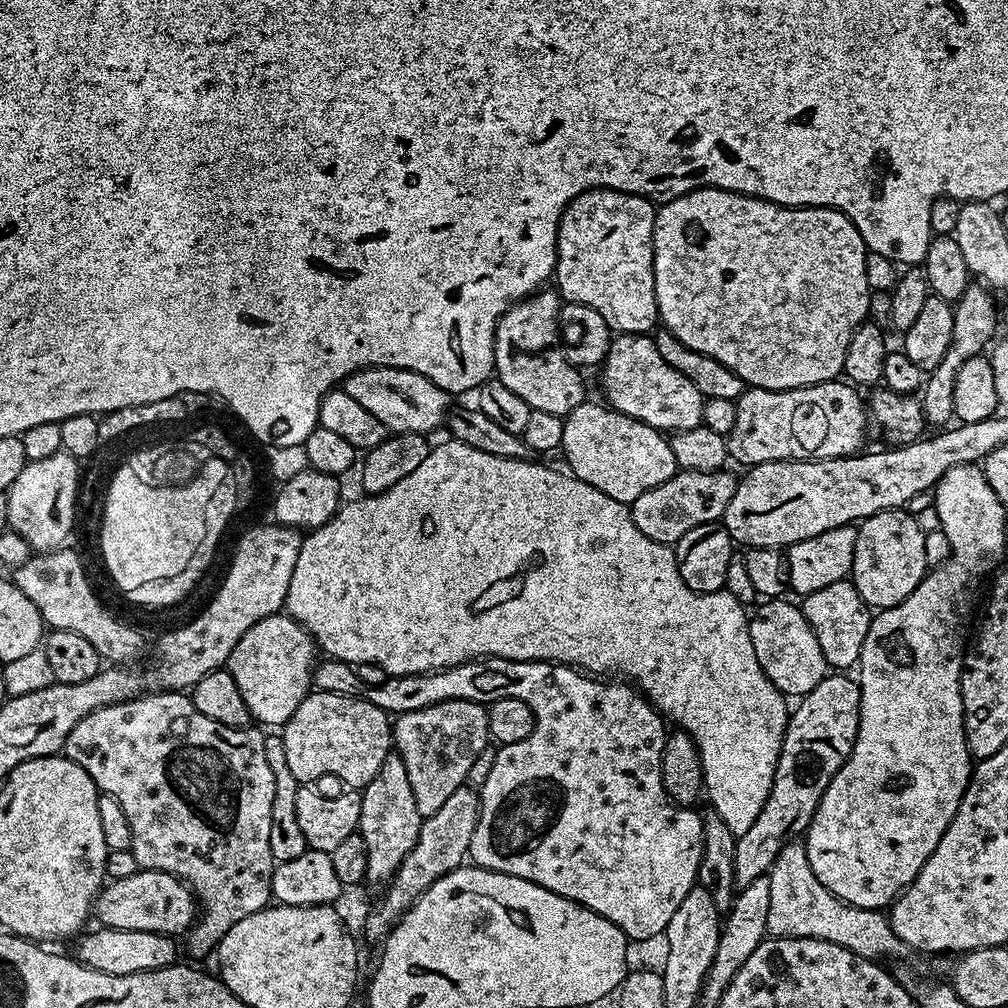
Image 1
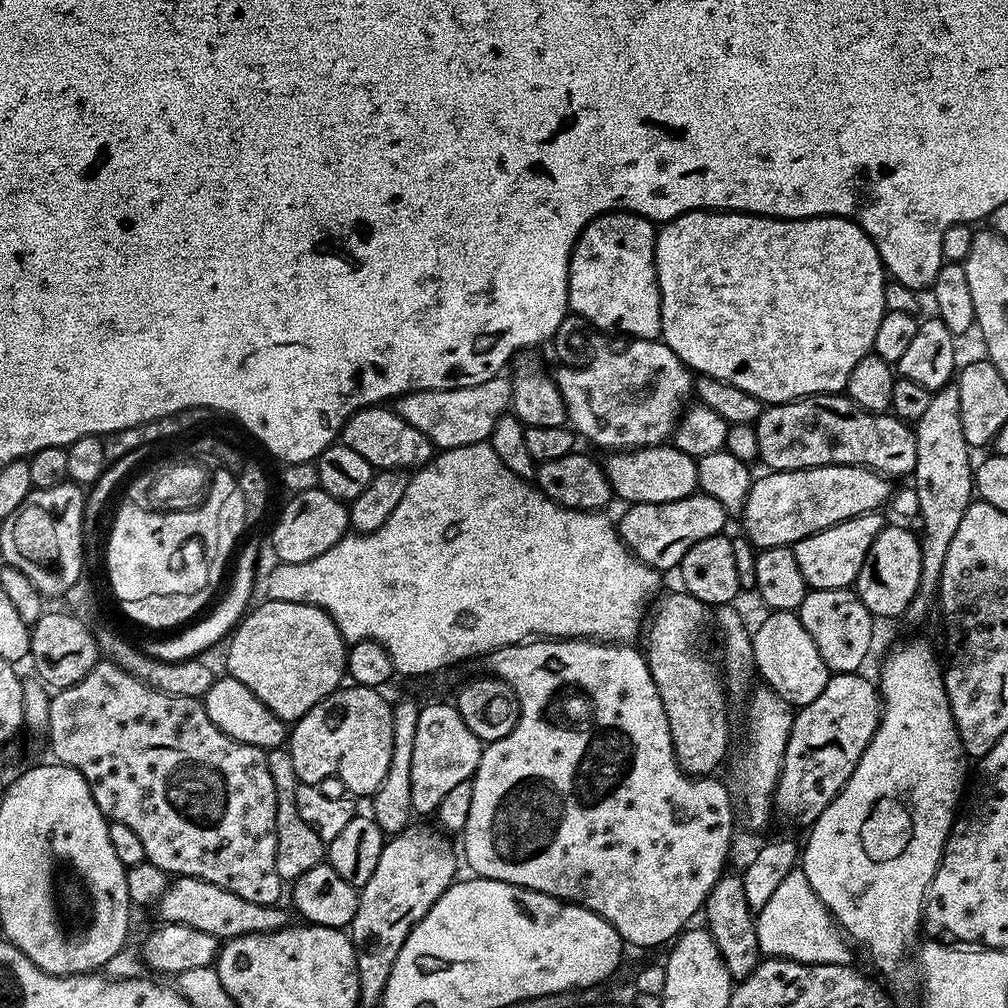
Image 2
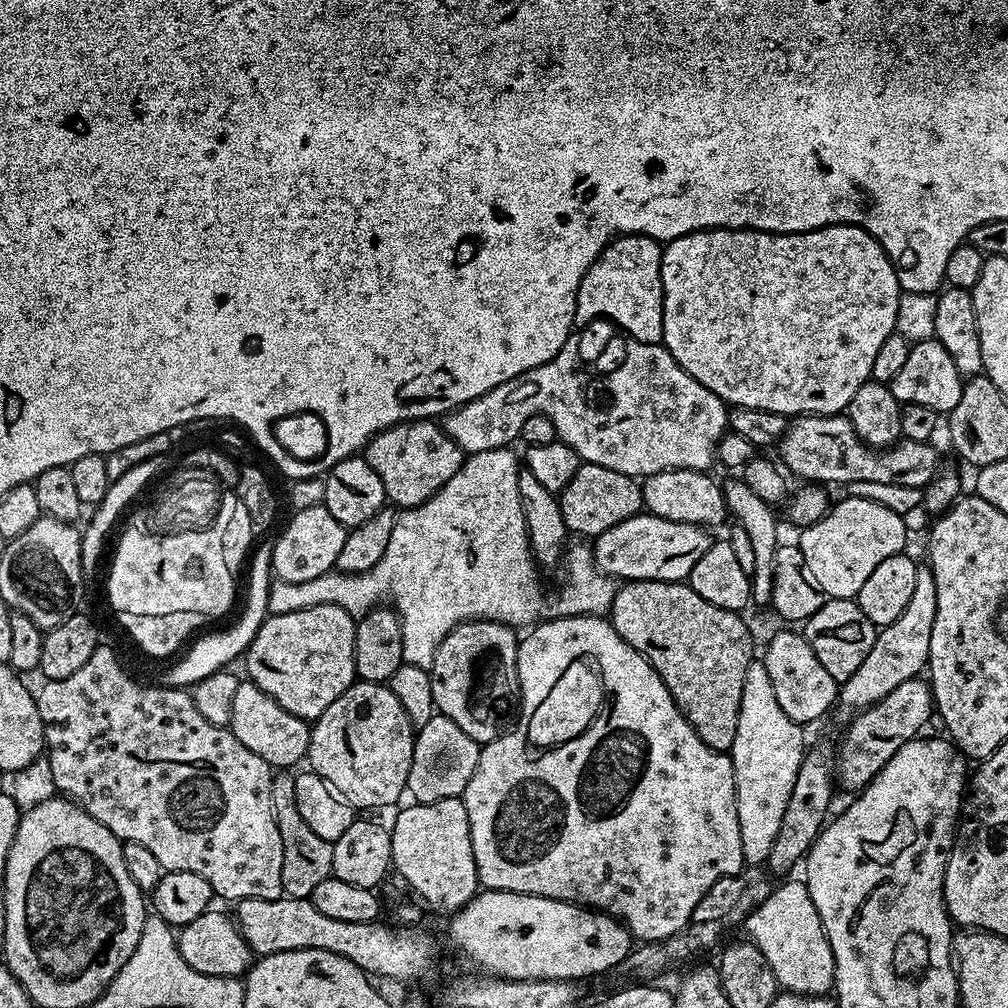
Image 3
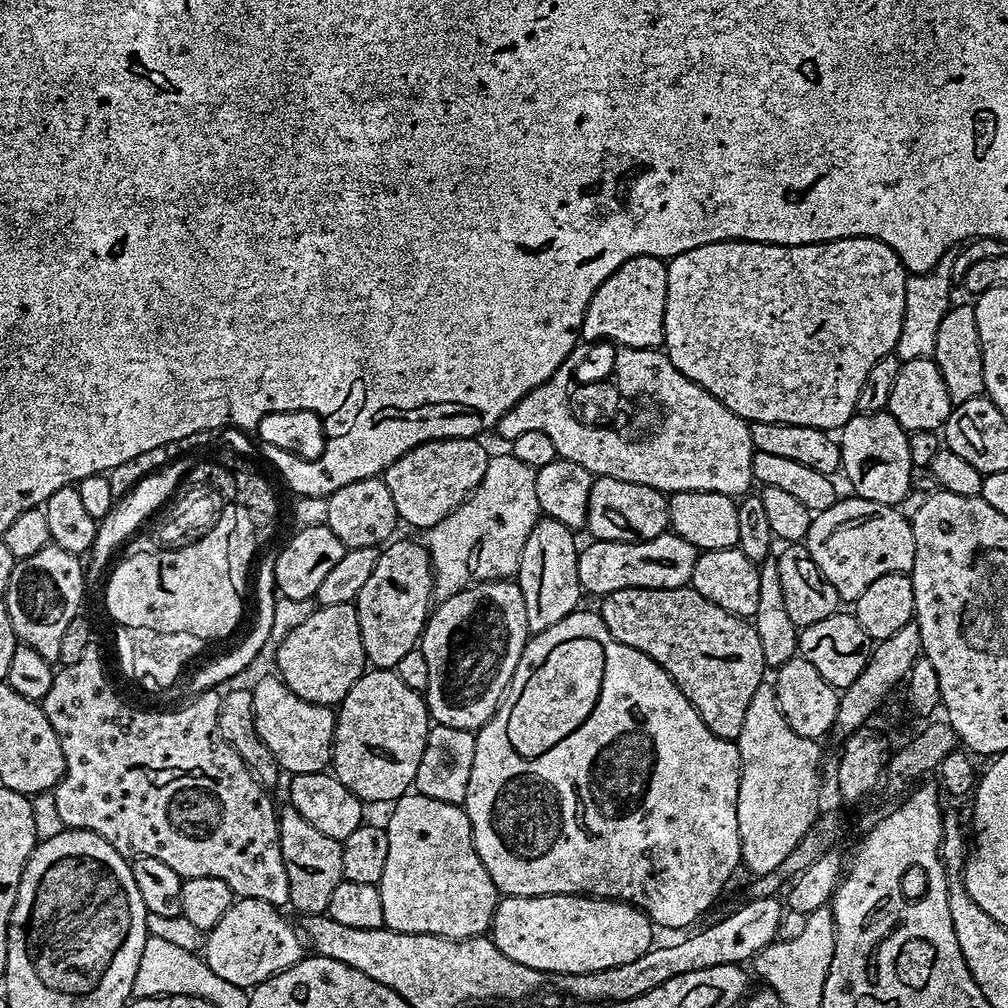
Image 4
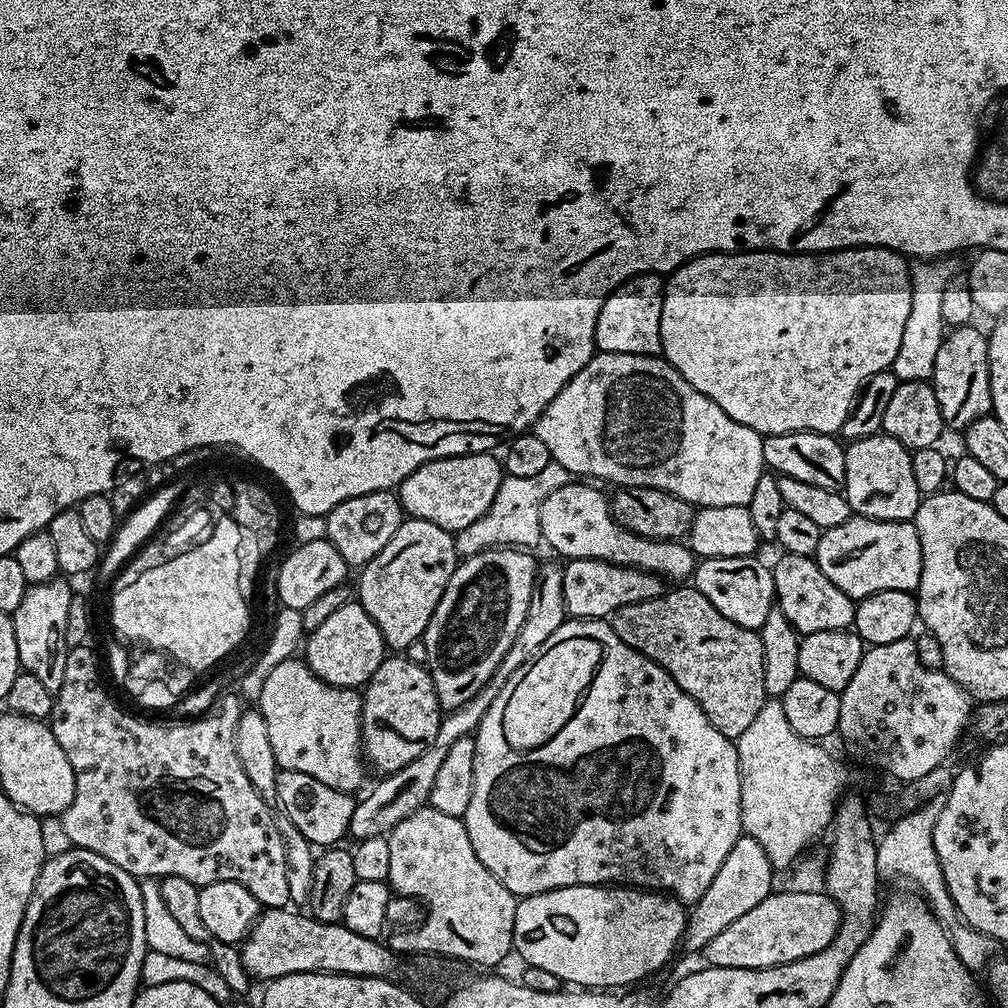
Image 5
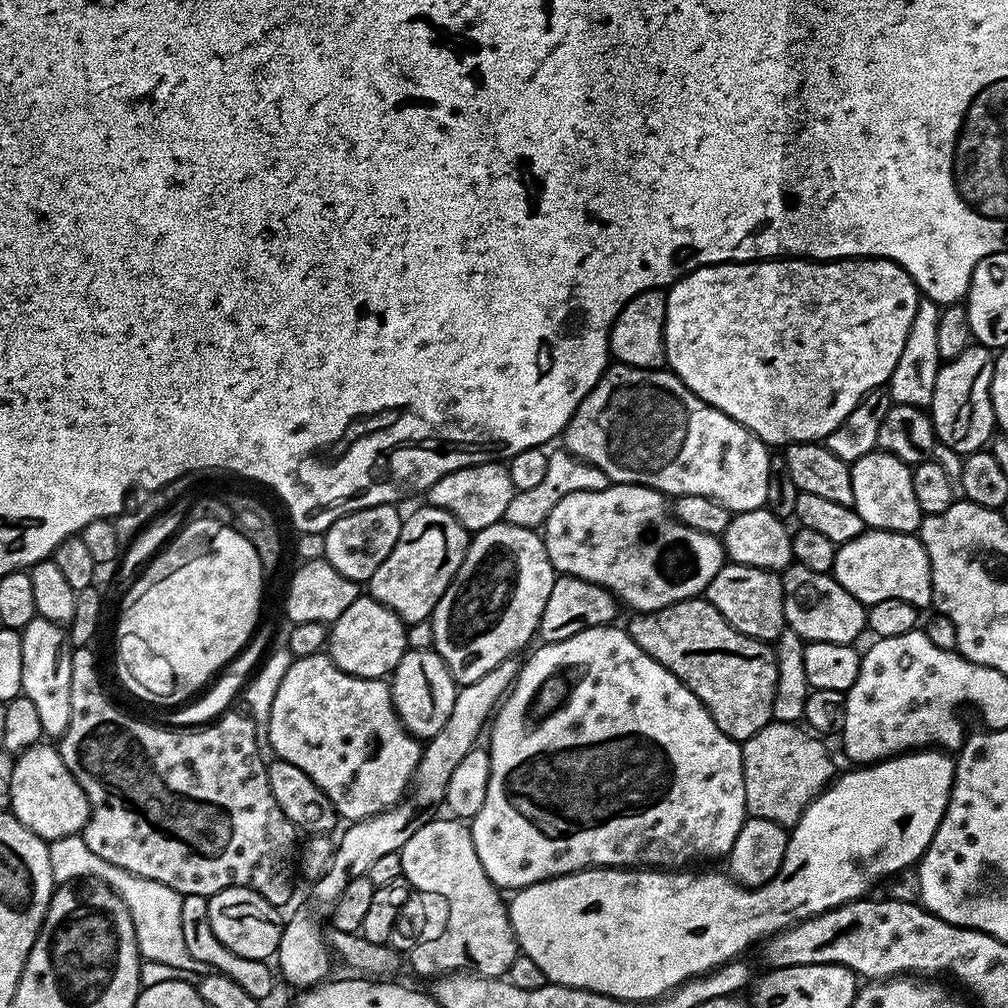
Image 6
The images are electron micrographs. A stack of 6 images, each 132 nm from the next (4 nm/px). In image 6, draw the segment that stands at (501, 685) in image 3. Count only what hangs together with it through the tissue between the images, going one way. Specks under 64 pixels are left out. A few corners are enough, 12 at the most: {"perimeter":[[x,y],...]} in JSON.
{"perimeter":[[535,528],[469,539],[430,617],[457,685],[533,643],[557,575]]}

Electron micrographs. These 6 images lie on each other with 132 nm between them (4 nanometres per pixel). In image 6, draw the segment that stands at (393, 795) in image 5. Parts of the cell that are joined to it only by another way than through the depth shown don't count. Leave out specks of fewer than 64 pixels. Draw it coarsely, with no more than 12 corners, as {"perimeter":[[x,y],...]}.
{"perimeter":[[521,661],[463,685],[399,804],[347,825],[274,957],[296,990],[329,979],[327,921],[342,890],[399,852],[444,804]]}

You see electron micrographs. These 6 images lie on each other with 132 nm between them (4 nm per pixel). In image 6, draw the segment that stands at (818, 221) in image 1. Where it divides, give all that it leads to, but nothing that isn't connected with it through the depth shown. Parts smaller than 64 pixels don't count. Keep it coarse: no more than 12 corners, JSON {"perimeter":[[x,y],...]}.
{"perimeter":[[879,258],[706,264],[664,354],[769,446],[822,442],[921,302]]}

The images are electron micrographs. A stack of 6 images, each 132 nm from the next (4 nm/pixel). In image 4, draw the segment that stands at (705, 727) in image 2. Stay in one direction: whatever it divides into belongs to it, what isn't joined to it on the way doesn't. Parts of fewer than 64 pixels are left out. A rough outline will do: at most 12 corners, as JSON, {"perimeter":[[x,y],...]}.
{"perimeter":[[627,588],[606,630],[642,650],[720,740],[766,665],[755,623],[698,590]]}

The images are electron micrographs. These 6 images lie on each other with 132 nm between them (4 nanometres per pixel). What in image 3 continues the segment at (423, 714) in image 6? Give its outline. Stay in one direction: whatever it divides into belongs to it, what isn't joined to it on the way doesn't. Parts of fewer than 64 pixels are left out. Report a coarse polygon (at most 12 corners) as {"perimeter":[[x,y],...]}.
{"perimeter":[[357,679],[311,729],[307,767],[353,809],[405,795],[416,732]]}

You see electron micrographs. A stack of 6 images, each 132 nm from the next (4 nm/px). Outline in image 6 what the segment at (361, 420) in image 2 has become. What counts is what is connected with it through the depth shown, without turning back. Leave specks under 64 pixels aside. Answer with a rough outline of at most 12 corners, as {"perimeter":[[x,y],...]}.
{"perimeter":[[466,466],[428,488],[469,533],[504,520],[513,495],[507,467]]}

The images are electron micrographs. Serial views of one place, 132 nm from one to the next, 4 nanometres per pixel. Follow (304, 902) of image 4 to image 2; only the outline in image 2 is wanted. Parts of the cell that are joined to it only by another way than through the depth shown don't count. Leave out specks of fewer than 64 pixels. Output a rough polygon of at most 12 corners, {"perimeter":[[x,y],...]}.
{"perimeter":[[287,747],[266,752],[276,795],[281,881],[314,870],[326,842],[298,814],[300,779]]}

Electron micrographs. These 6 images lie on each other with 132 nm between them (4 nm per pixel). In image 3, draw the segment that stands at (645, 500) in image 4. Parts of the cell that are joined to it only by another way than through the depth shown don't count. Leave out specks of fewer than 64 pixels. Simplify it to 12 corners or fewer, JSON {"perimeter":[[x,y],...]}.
{"perimeter":[[581,463],[558,494],[569,533],[595,538],[641,515],[635,476]]}

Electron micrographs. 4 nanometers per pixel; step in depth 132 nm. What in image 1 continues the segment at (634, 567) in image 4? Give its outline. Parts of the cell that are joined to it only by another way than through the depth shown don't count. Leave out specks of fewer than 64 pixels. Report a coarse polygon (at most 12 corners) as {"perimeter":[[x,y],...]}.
{"perimeter":[[678,470],[638,494],[634,526],[674,546],[717,523],[738,480]]}

